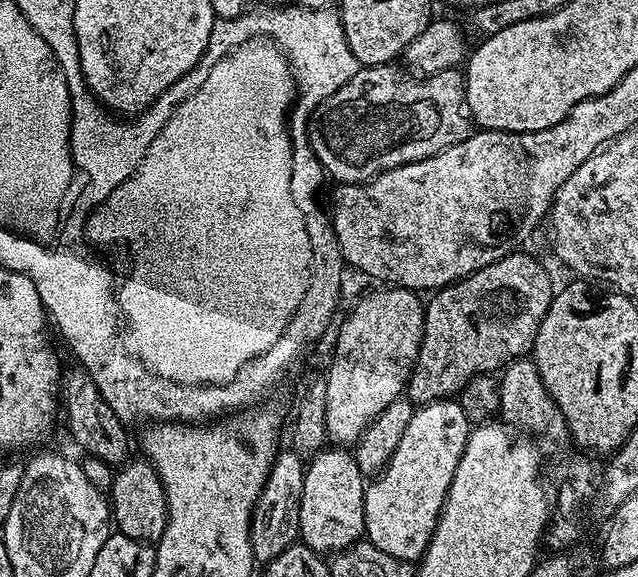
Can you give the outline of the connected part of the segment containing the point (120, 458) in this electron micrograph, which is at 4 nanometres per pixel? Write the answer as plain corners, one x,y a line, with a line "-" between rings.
77,365
73,367
62,374
59,384
59,397
63,402
67,427
74,441
86,450
88,456
106,461
112,467
121,466
122,463
128,462
131,455
126,433
128,430
102,398
97,385
86,370

